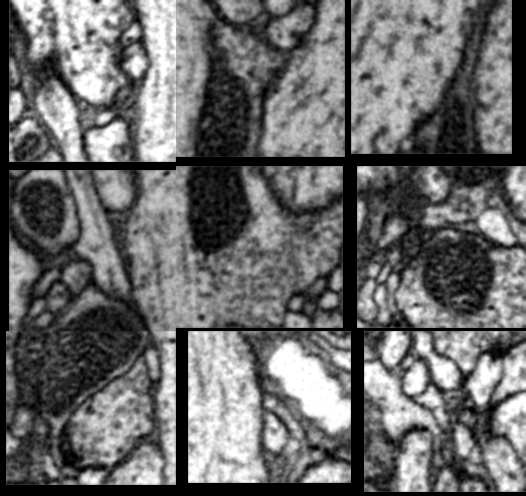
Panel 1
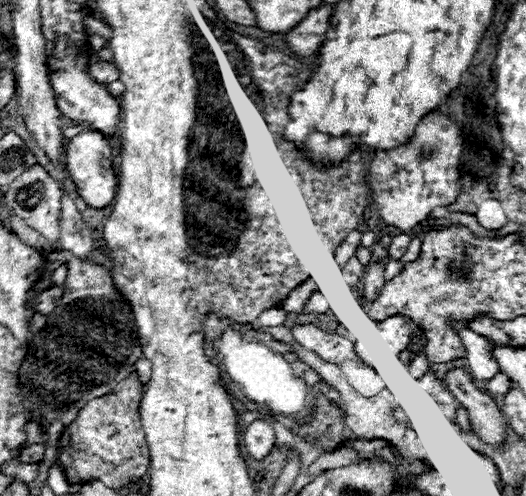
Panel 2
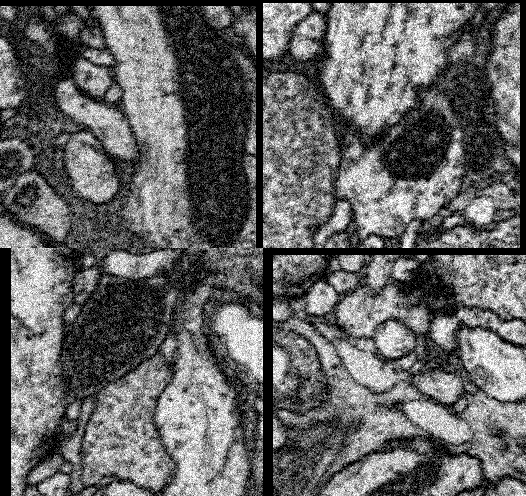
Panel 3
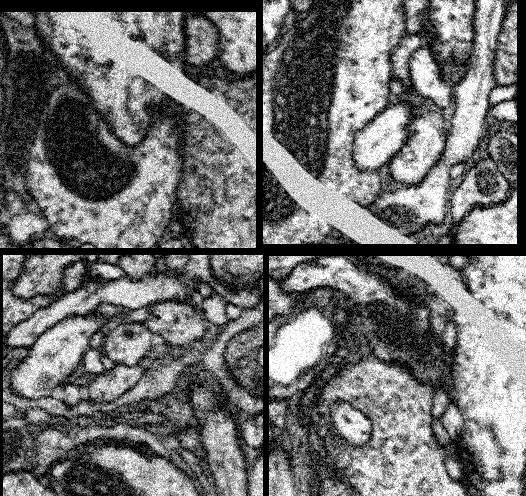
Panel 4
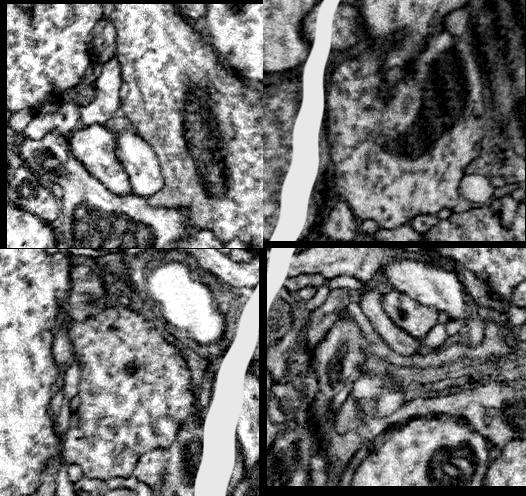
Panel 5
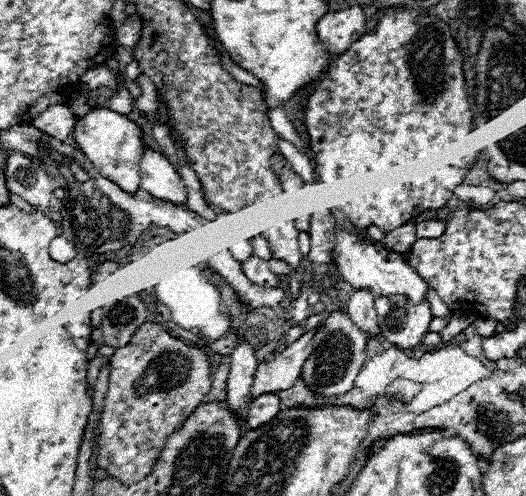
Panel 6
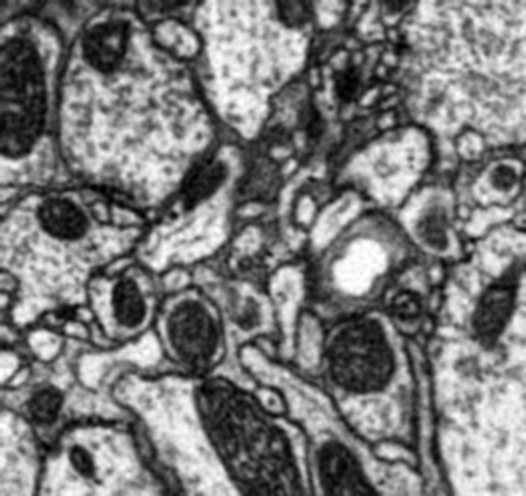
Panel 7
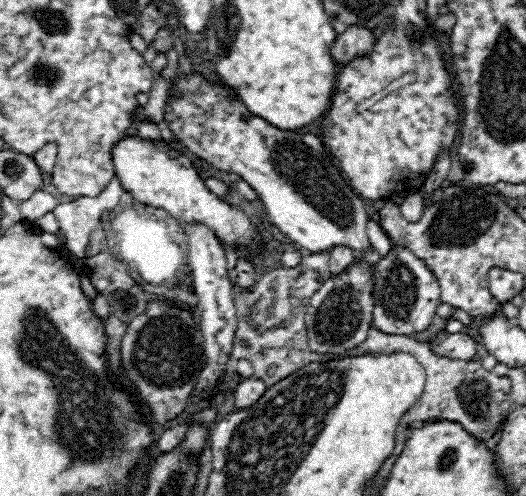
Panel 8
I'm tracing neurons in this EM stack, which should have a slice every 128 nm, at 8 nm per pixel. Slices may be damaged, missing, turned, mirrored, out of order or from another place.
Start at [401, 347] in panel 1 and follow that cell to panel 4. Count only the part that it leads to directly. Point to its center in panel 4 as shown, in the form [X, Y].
[127, 345]

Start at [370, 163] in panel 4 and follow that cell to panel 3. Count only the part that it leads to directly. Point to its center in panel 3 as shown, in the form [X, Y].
[108, 124]

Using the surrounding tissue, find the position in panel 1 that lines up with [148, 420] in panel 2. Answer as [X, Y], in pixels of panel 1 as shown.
[159, 405]

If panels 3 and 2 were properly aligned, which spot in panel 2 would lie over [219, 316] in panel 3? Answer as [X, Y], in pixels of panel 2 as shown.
[196, 323]

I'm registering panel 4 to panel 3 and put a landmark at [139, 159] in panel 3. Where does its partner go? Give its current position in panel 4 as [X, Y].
[375, 142]

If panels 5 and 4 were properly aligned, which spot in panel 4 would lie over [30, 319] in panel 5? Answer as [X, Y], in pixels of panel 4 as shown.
[470, 340]

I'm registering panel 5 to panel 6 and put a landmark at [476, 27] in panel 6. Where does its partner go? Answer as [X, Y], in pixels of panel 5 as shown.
[494, 35]

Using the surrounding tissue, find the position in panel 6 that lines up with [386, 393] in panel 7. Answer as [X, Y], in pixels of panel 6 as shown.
[141, 398]

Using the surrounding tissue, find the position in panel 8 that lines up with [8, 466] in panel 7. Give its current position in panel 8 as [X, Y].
[517, 466]

